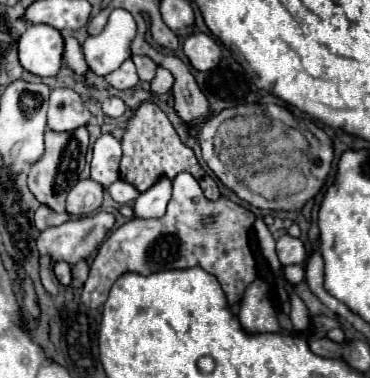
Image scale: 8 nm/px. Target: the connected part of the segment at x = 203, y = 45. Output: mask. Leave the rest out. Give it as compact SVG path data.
M205 33L189 35L183 43L183 51L185 51L185 57L189 59L189 63L197 71L209 71L209 69L217 67L219 59L221 59L219 45L215 43L213 37L209 37Z

